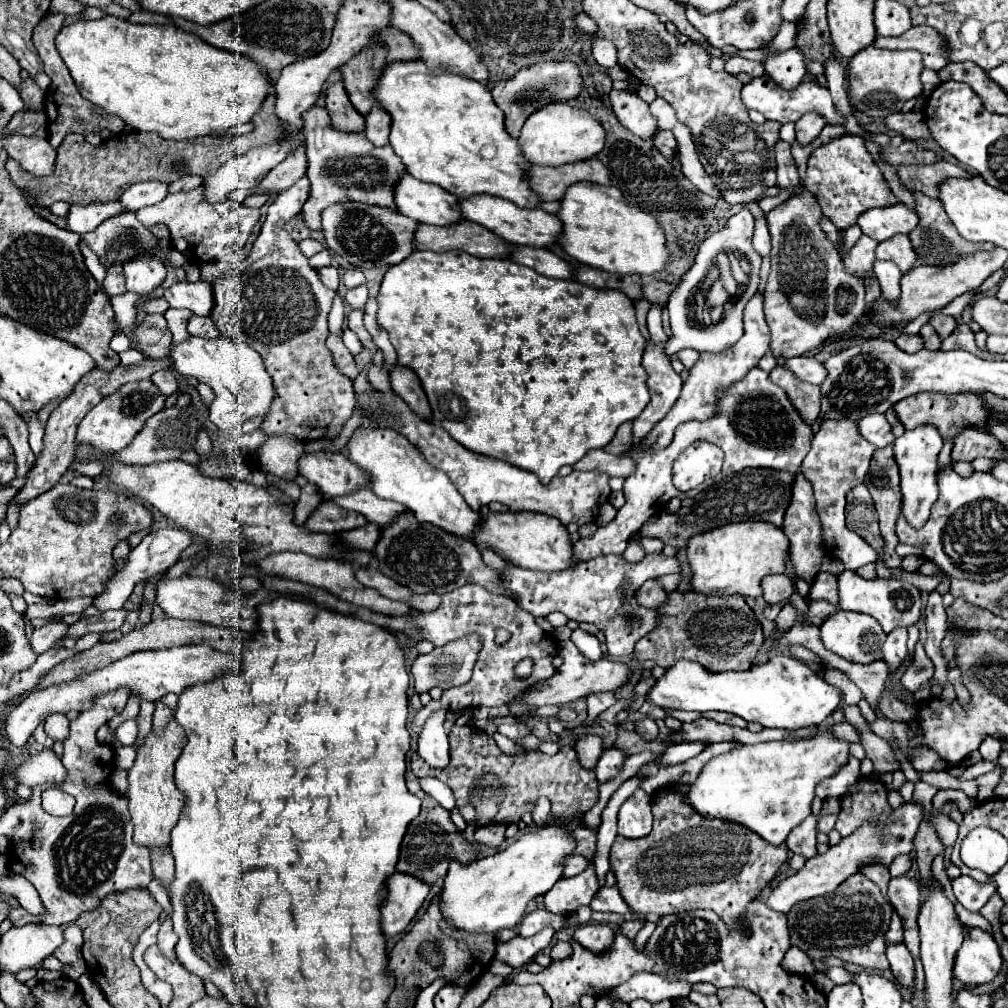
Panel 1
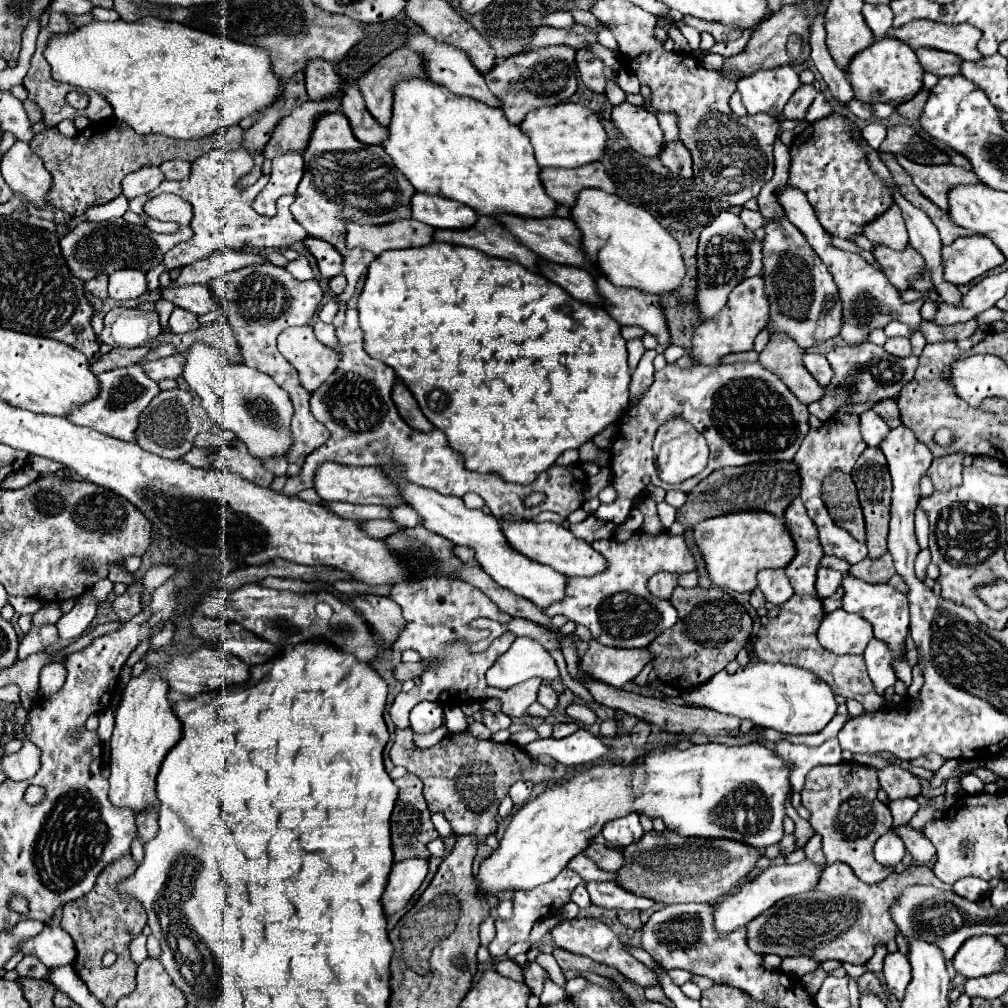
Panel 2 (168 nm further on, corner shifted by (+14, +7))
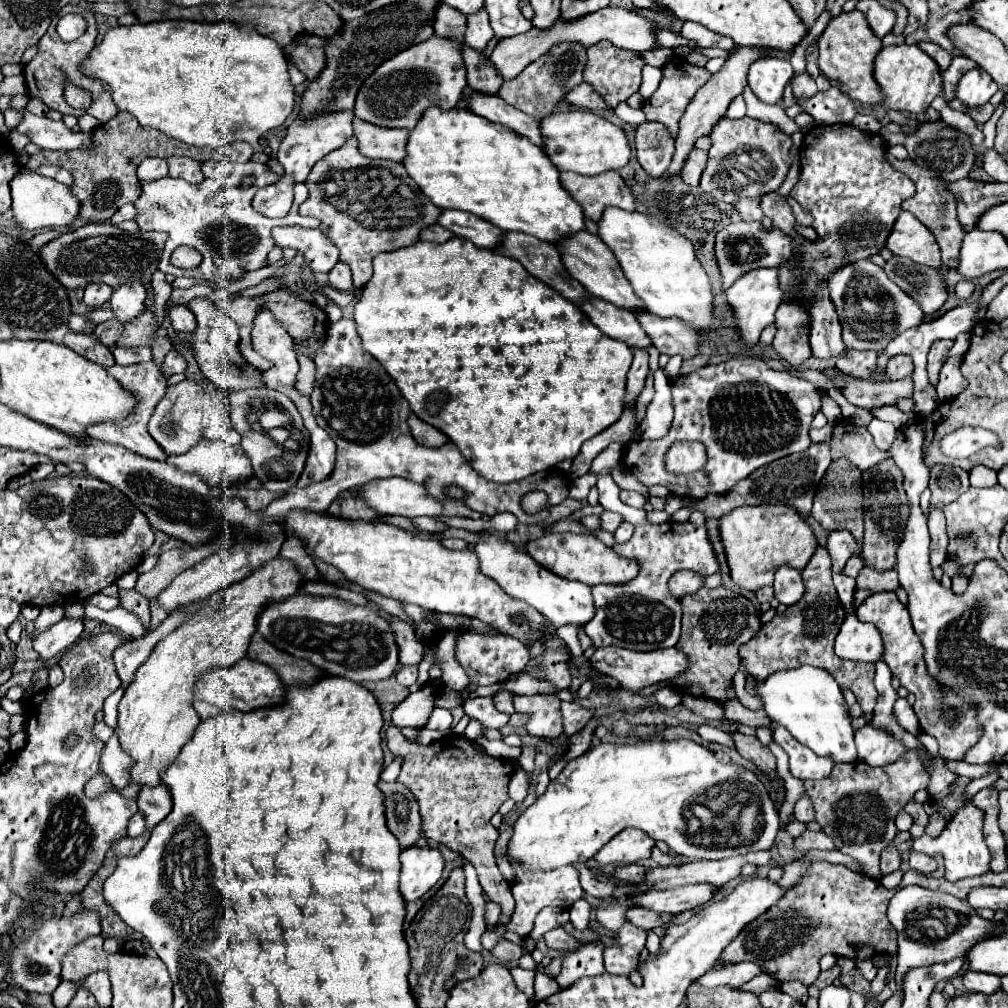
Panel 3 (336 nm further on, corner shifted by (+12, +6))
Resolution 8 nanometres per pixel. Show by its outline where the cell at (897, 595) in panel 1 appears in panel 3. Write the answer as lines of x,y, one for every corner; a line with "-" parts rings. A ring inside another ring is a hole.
874,593
856,609
856,615
860,621
876,625
878,631
882,633
884,661
892,669
892,675
896,675
900,683
910,693
916,695
916,703
912,705
912,709
918,717
920,731
926,735
932,735
938,741
940,755
944,759
964,761
966,751
974,745
974,741
982,737
982,727
978,727
978,719
976,719
976,707
974,703
962,701
962,697
956,691
940,687
930,677
924,663
924,647
912,629
908,609
898,601
896,593

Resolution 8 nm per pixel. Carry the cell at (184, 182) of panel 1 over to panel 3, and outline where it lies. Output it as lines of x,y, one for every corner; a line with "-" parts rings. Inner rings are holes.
168,157
166,159
170,165
170,177
182,177
188,183
200,183
204,179
202,171
200,171
200,163
188,157

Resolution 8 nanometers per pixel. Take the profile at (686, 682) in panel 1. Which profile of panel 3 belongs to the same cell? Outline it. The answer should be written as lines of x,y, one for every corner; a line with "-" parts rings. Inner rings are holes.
804,665
792,671
774,673
766,681
760,681
756,689
764,701
764,711
768,717
776,725
786,727
802,745
810,747
816,755
832,757
834,763
851,763
858,759
848,705
830,673

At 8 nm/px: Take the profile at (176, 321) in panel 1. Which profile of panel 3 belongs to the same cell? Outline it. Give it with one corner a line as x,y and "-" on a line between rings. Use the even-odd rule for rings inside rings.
116,347
112,353
118,365
132,365
132,363
142,363
152,359
150,347

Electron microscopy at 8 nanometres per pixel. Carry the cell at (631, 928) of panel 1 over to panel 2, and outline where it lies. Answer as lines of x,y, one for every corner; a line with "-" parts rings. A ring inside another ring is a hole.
618,910
618,920
620,920
624,926
628,926
628,928
634,928
634,930
640,930
640,928
642,928
640,912
638,912
638,910
632,910
632,912

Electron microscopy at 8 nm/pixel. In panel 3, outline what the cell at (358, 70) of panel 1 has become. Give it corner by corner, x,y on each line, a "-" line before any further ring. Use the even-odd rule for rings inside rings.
354,119
354,135
358,137
360,153
370,159
386,159
402,163
406,159
406,129
382,129
360,119

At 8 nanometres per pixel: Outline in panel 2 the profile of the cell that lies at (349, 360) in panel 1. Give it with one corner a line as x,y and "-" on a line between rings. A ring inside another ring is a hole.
312,326
288,328
278,336
278,350
298,370
300,382
306,390
314,392
340,362
340,356
316,340

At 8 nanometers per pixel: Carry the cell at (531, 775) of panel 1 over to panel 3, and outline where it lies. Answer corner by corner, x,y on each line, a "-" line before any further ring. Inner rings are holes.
394,725
386,729
386,743
394,755
404,757
398,783
406,785
420,805
424,837
450,847
476,867
484,893
490,901
502,907
498,923
506,923
506,919
510,919
510,911
514,911
514,897
510,893
510,885
500,875
492,853
498,831
492,827
490,819
508,799
508,781
512,777
514,763
480,755
470,739
456,735
446,735
440,741
422,747
410,743

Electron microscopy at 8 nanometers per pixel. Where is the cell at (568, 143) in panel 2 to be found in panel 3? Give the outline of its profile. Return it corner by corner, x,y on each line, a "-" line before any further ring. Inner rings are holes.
590,111
554,113
542,119
542,137
546,155
558,171
574,171
580,175
600,175
604,171
624,167
632,157
632,147
626,133
614,123

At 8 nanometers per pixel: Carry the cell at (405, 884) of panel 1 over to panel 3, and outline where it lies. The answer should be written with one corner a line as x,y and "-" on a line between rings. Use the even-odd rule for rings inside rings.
408,847
400,853
402,873
400,873
400,891
404,901
416,901
428,893
442,877
444,857
438,847

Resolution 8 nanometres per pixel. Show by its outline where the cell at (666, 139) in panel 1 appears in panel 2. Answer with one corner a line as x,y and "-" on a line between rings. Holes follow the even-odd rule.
680,140
664,144
664,150
660,152
660,162
678,176
684,176
684,178
692,176
690,152
686,150
686,146

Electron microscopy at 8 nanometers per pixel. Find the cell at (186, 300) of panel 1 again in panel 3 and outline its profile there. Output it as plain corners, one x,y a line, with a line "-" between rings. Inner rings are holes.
192,299
188,307
196,315
196,327
200,329
200,335
192,335
190,341
202,373
228,393
250,389
250,387
264,387
266,383
262,383
262,371
258,371
256,367
250,367
250,363
246,363
246,359
242,359
242,353
238,351
240,337
238,337
236,323
224,313
220,313
212,301

